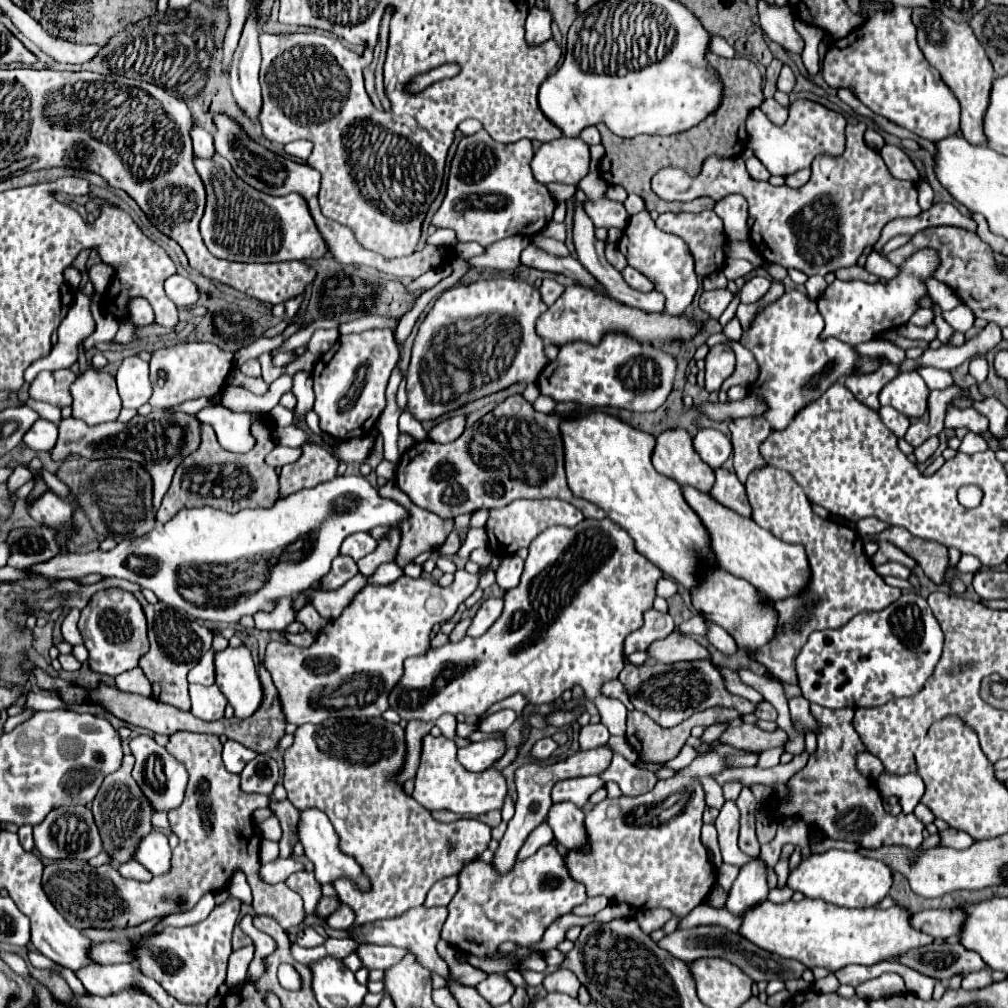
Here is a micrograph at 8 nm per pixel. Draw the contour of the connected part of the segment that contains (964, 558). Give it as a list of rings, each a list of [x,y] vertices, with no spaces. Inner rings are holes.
[[[961,555],[961,559],[957,561],[957,571],[961,573],[975,573],[979,567],[981,567],[981,561],[973,555]]]

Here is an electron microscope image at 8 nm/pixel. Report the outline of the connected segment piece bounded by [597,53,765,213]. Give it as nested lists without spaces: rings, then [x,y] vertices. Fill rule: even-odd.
[[[707,53],[705,59],[709,61],[709,65],[719,73],[719,79],[723,83],[723,99],[721,105],[709,113],[699,125],[683,131],[683,133],[675,133],[675,135],[639,135],[633,139],[623,139],[619,135],[613,135],[603,123],[597,125],[599,133],[601,133],[601,143],[605,147],[605,157],[601,159],[601,177],[609,183],[609,185],[621,185],[625,187],[627,193],[635,193],[639,197],[643,197],[647,211],[657,211],[657,213],[665,213],[665,211],[693,211],[693,213],[701,213],[705,209],[713,209],[713,199],[711,197],[699,197],[687,203],[669,203],[663,201],[661,197],[657,197],[651,191],[651,177],[663,169],[663,167],[679,167],[683,171],[687,171],[691,177],[697,177],[701,173],[703,161],[709,155],[717,155],[717,157],[737,157],[745,145],[747,145],[747,133],[745,133],[745,117],[751,109],[757,109],[763,101],[763,87],[761,87],[761,73],[755,67],[753,61],[749,61],[747,57],[733,57],[733,59],[723,59],[719,55]]]

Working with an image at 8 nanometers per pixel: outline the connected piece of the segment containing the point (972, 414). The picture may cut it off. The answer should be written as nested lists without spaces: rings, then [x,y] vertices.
[[[949,407],[947,411],[947,417],[945,417],[945,427],[947,429],[959,429],[959,427],[965,427],[973,433],[985,433],[989,431],[989,421],[987,417],[983,417],[981,413],[977,413],[973,407],[967,407],[967,409],[957,409],[957,407]]]

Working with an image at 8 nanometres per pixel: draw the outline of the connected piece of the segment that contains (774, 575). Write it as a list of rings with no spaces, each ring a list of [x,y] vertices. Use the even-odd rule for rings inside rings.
[[[683,487],[683,497],[709,529],[713,553],[725,571],[749,581],[761,595],[767,595],[767,599],[771,601],[785,601],[807,589],[811,581],[811,567],[801,545],[779,541],[769,531],[761,529],[753,519],[737,515],[735,511],[717,503],[711,495],[699,493],[693,487]]]

